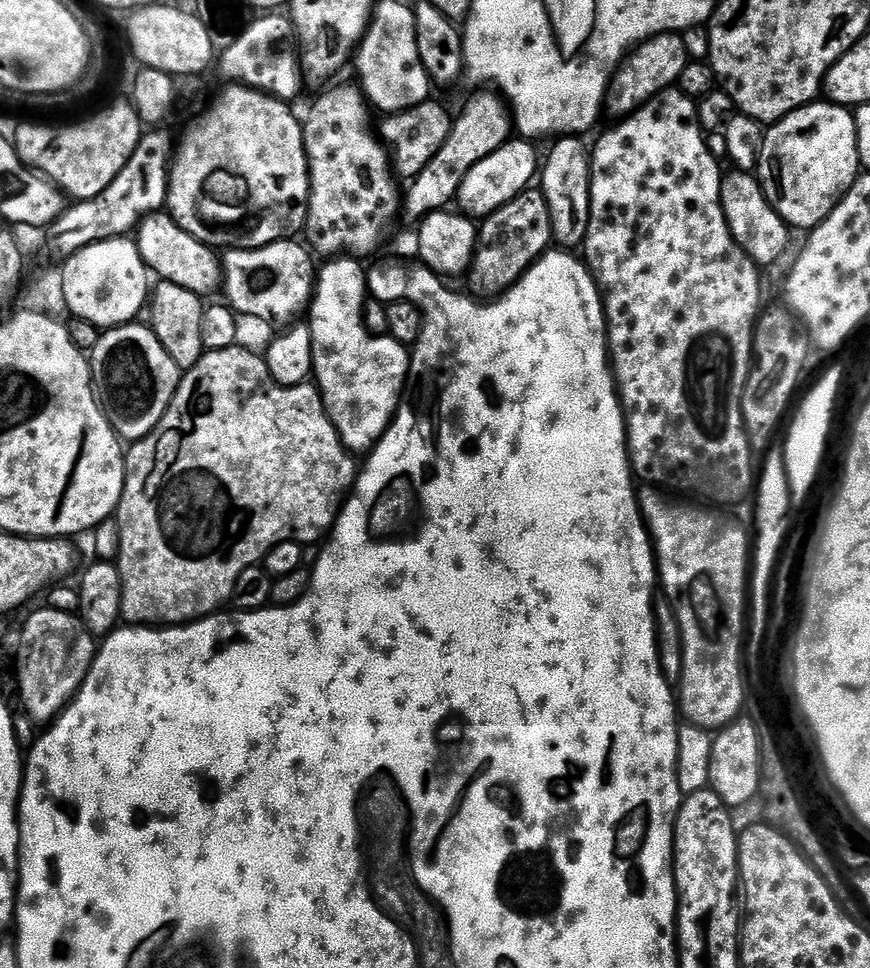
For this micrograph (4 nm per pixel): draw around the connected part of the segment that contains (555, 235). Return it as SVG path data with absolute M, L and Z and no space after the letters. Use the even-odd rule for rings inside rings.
M568 134L552 148L548 161L542 164L542 180L544 185L542 191L546 202L550 206L550 218L552 219L552 239L561 249L576 250L583 245L584 239L588 236L588 223L590 222L590 194L592 193L592 162L590 159L589 145L584 145L583 139Z

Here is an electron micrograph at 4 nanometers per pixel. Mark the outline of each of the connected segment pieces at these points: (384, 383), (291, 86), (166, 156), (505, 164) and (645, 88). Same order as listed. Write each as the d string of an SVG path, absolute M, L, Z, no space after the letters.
M332 258L325 264L328 265L326 265L325 268L321 267L319 269L314 301L310 306L310 317L312 316L310 327L312 330L312 371L314 373L314 384L315 387L320 390L320 397L324 399L326 414L330 418L332 425L338 430L340 441L344 444L345 448L353 454L359 454L359 452L364 451L364 453L367 453L376 447L380 437L387 432L389 424L396 419L396 413L402 403L402 397L400 397L400 395L404 392L404 384L406 392L406 385L410 380L410 352L405 345L392 339L391 335L383 334L384 336L371 336L371 334L368 333L368 328L364 325L364 299L370 295L370 289L368 287L365 265L360 265L363 263L356 258Z
M264 14L261 15L264 16L261 20L253 19L239 33L241 36L225 50L224 57L221 60L219 57L218 68L220 64L220 72L225 76L225 81L239 82L245 84L247 88L257 88L259 92L266 92L269 96L276 97L277 100L292 102L292 99L300 92L300 84L302 85L300 49L296 39L296 27L293 26L287 15L280 15L284 14Z
M148 130L145 131L144 137L140 139L140 144L136 148L134 154L130 158L130 162L118 174L118 178L114 178L114 182L109 186L101 196L96 196L92 200L86 200L77 203L77 208L68 208L67 212L60 216L59 220L52 224L50 228L51 237L60 236L76 236L76 232L96 232L96 237L100 240L100 232L104 232L104 240L111 240L108 232L114 232L118 238L137 227L145 217L152 213L159 213L168 202L168 173L172 166L172 158L174 155L173 141L168 141L168 136L164 130Z
M524 138L509 139L507 144L503 144L494 154L482 158L478 166L466 174L458 193L459 211L465 217L480 216L486 218L492 212L496 212L502 206L506 206L515 196L522 192L529 191L532 179L538 176L538 160L536 164L535 143Z
M665 34L644 41L617 68L615 76L608 83L608 93L604 96L607 115L616 116L615 118L631 116L652 97L659 96L661 92L673 87L679 81L682 70L689 63L683 35Z

